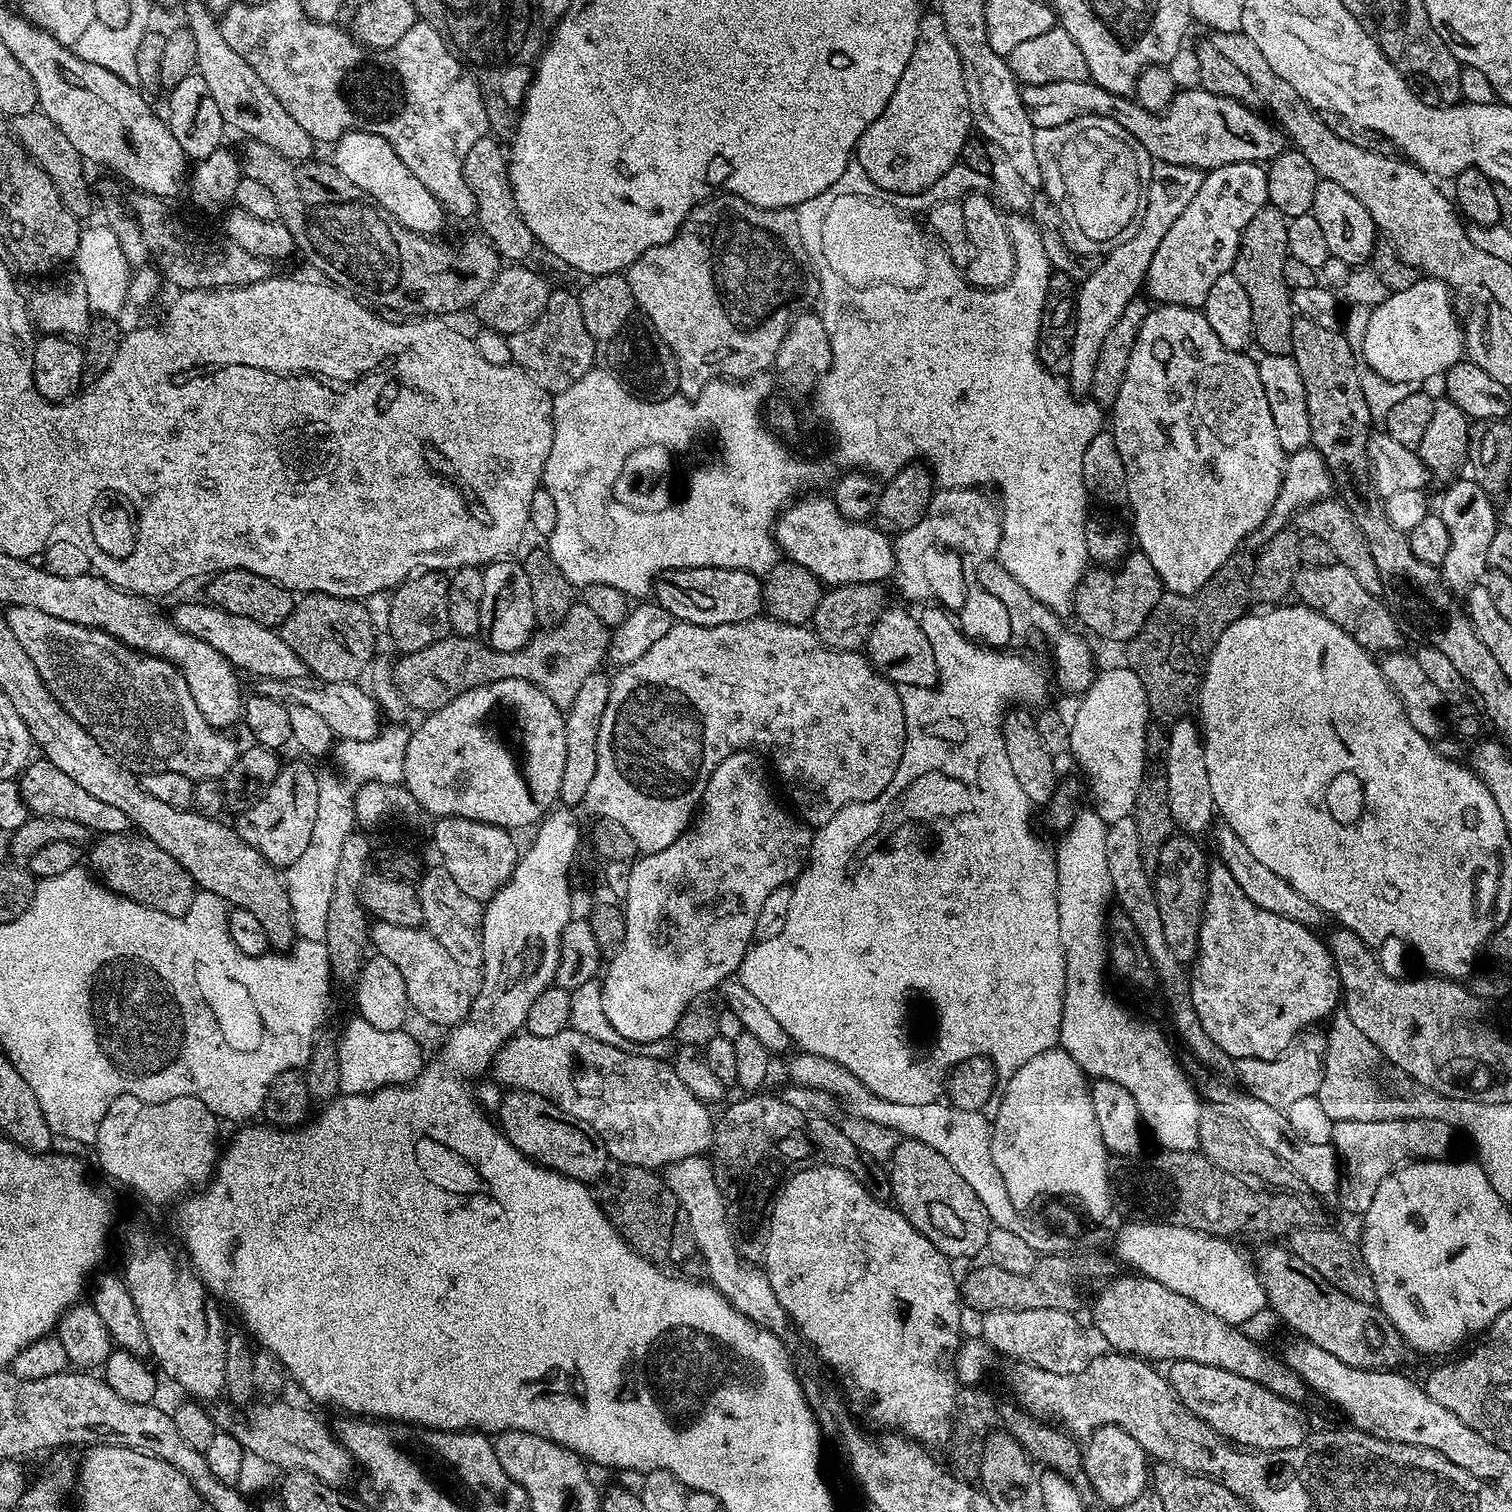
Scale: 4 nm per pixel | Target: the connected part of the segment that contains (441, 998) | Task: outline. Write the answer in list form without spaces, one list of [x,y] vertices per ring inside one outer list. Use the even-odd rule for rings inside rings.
[[[376,922],[370,928],[370,944],[377,953],[394,962],[406,984],[406,994],[413,1013],[432,1024],[451,1030],[468,1017],[470,992],[464,989],[465,973],[439,941],[423,927],[407,928]]]

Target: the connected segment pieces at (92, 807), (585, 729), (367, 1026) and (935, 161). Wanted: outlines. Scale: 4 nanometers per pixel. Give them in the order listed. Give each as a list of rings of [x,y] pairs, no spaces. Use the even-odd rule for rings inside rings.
[[[45,758],[33,759],[18,777],[21,796],[32,816],[48,816],[52,820],[69,820],[86,826],[96,834],[127,833],[130,823],[126,814],[107,802],[102,802],[89,791],[78,786],[70,775],[64,774]]]
[[[597,670],[592,672],[586,678],[586,682],[582,682],[581,688],[578,689],[578,695],[574,698],[574,702],[570,705],[569,708],[563,713],[564,717],[564,737],[566,738],[566,762],[562,762],[562,782],[560,783],[560,794],[558,797],[559,803],[564,806],[578,806],[584,804],[584,795],[586,790],[590,790],[590,781],[594,778],[594,765],[598,762],[598,751],[597,749],[597,739],[598,739],[598,726],[602,726],[602,714],[606,709],[606,698],[610,696],[610,690],[612,689],[611,679],[606,675],[603,676],[603,671]]]
[[[361,1018],[350,1021],[338,1037],[337,1060],[340,1063],[339,1091],[350,1096],[400,1086],[414,1080],[418,1074],[416,1044],[408,1030],[383,1032]]]
[[[925,15],[910,62],[902,70],[902,78],[898,78],[898,86],[884,113],[861,134],[854,160],[866,170],[868,180],[881,193],[927,193],[961,159],[963,144],[973,128],[958,50],[954,50],[954,42],[950,42],[940,15]]]

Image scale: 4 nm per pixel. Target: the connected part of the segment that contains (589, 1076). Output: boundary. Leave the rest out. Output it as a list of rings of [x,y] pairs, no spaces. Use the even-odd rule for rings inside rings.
[[[569,1026],[549,1037],[519,1033],[503,1044],[490,1065],[495,1080],[517,1091],[538,1093],[552,1101],[569,1119],[590,1129],[613,1161],[627,1167],[651,1167],[650,1160],[676,1163],[686,1157],[707,1153],[711,1147],[715,1123],[709,1107],[687,1090],[667,1061],[626,1052],[594,1035]]]

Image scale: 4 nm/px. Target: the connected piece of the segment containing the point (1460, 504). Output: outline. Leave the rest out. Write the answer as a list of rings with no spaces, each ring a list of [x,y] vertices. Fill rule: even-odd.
[[[1473,478],[1458,480],[1450,485],[1441,496],[1438,515],[1448,531],[1448,553],[1439,565],[1438,572],[1442,577],[1445,589],[1457,592],[1461,598],[1467,597],[1472,588],[1485,579],[1490,565],[1490,542],[1498,527],[1498,508],[1492,505],[1490,492],[1484,489]]]

